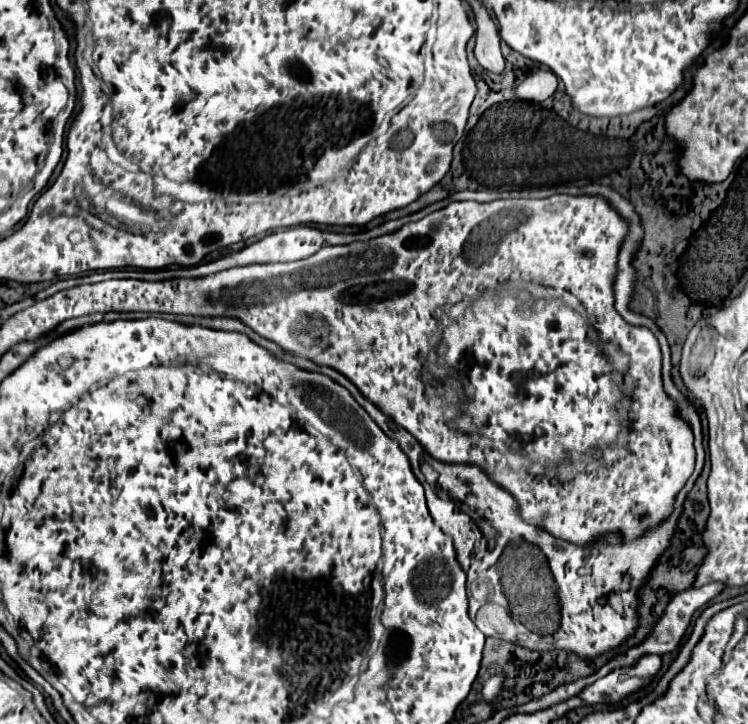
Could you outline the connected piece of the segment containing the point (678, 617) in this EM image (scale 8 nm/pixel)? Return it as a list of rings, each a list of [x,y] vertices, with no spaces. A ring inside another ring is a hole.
[[[709,583],[707,587],[699,587],[699,589],[685,589],[683,593],[673,595],[673,597],[671,597],[671,601],[669,601],[669,603],[667,603],[667,607],[665,607],[665,613],[663,613],[663,615],[653,623],[653,631],[645,637],[645,641],[643,641],[643,643],[639,643],[639,645],[635,645],[635,647],[627,649],[627,651],[625,651],[625,653],[621,653],[621,655],[615,655],[615,657],[613,657],[613,659],[609,659],[601,669],[597,669],[593,675],[587,675],[587,677],[581,677],[581,679],[575,679],[575,681],[567,683],[567,685],[565,685],[565,693],[567,693],[567,697],[577,695],[583,687],[591,685],[595,679],[599,679],[599,677],[607,675],[607,673],[609,673],[609,671],[613,671],[615,667],[627,667],[627,665],[635,663],[639,657],[643,657],[643,655],[647,655],[647,653],[663,655],[663,653],[669,653],[669,651],[677,649],[677,645],[681,643],[681,639],[683,639],[683,635],[685,635],[685,629],[687,629],[687,627],[689,627],[689,623],[691,623],[691,615],[693,615],[699,607],[707,605],[707,603],[709,603],[717,593],[721,593],[721,591],[723,591],[723,587],[719,587],[717,583]]]

